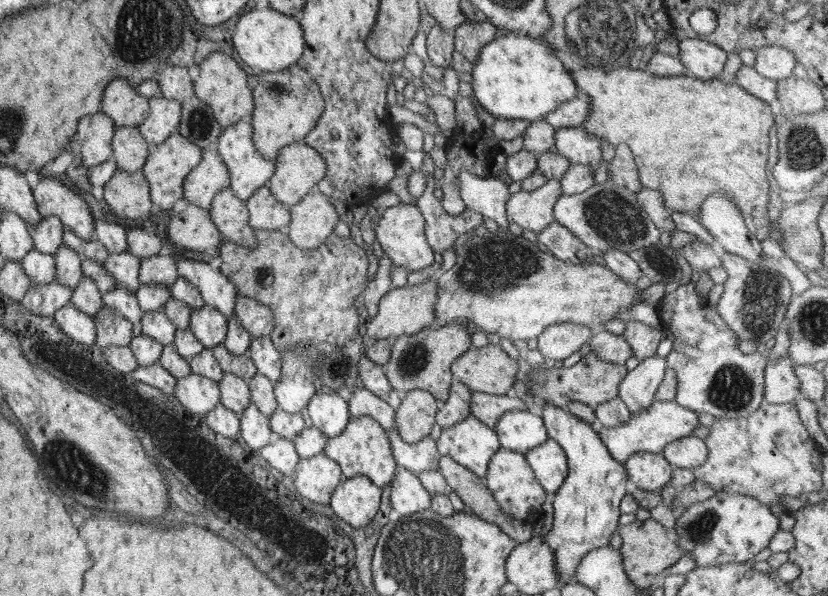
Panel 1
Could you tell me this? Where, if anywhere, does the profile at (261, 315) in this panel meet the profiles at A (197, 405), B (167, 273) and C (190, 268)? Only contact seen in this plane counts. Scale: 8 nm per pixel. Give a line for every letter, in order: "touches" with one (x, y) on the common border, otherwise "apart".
A: apart
B: apart
C: touches (235, 302)

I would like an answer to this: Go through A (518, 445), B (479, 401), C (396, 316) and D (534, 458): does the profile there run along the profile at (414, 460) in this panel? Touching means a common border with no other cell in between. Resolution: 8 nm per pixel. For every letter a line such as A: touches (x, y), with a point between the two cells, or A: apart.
A: apart
B: apart
C: apart
D: apart

